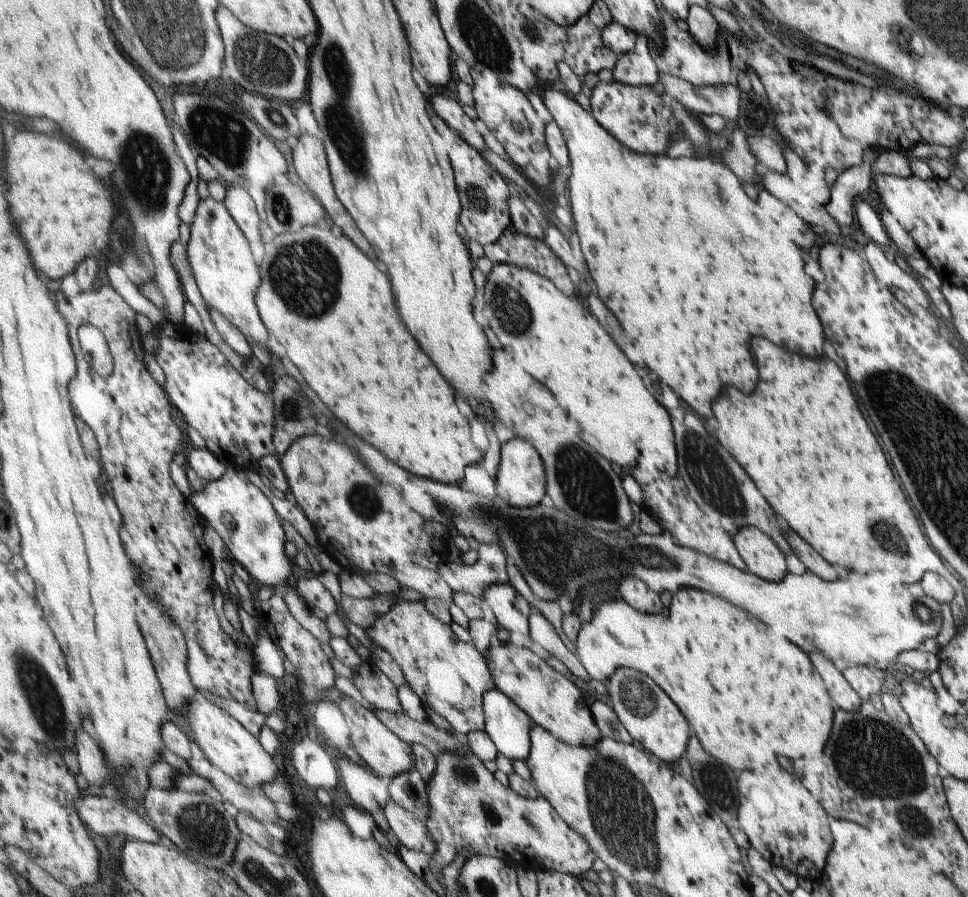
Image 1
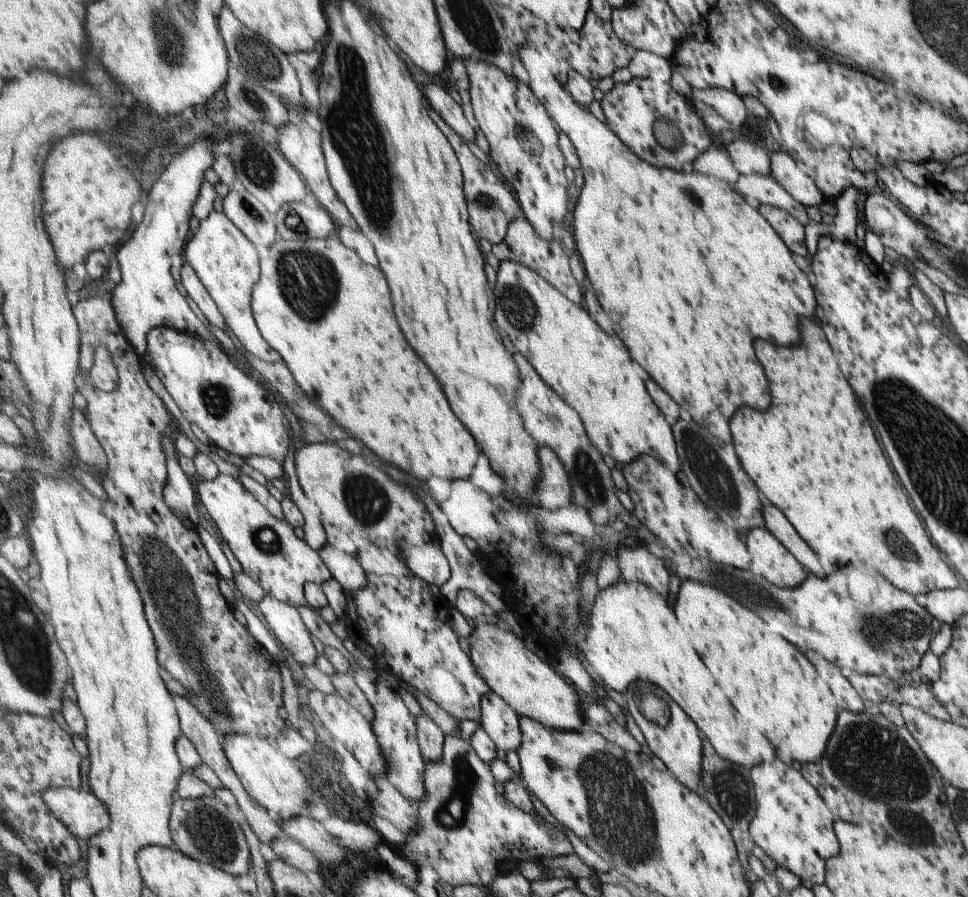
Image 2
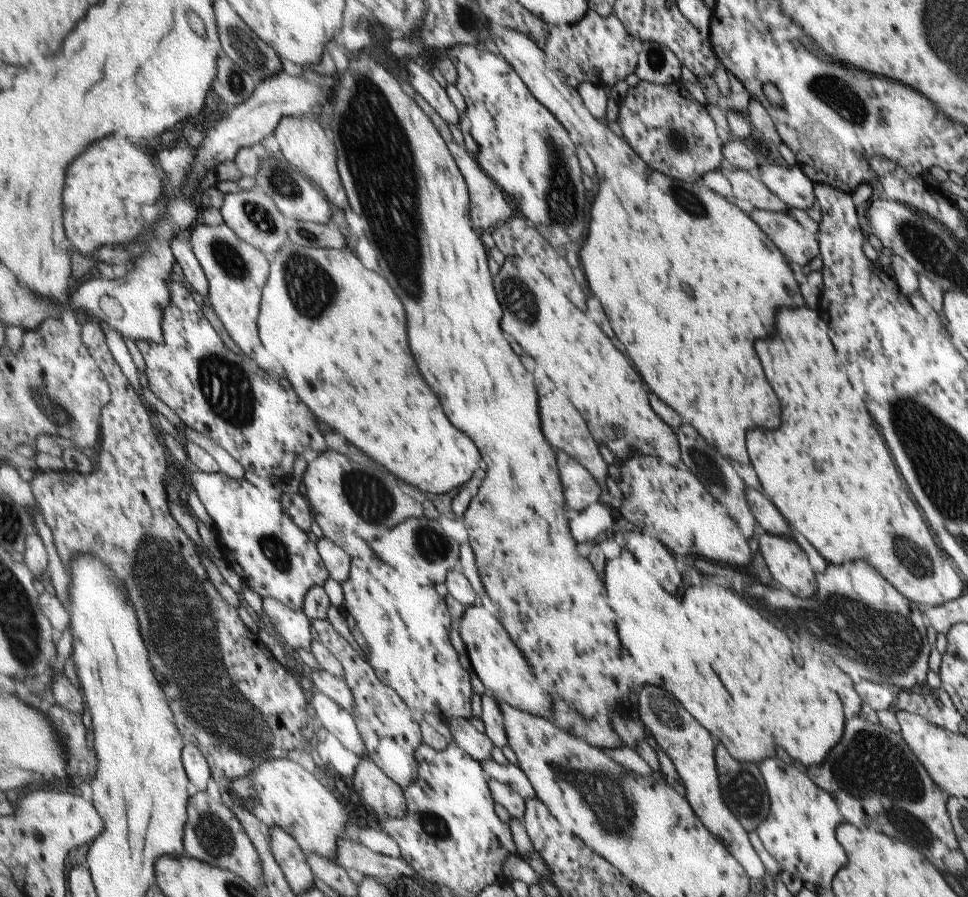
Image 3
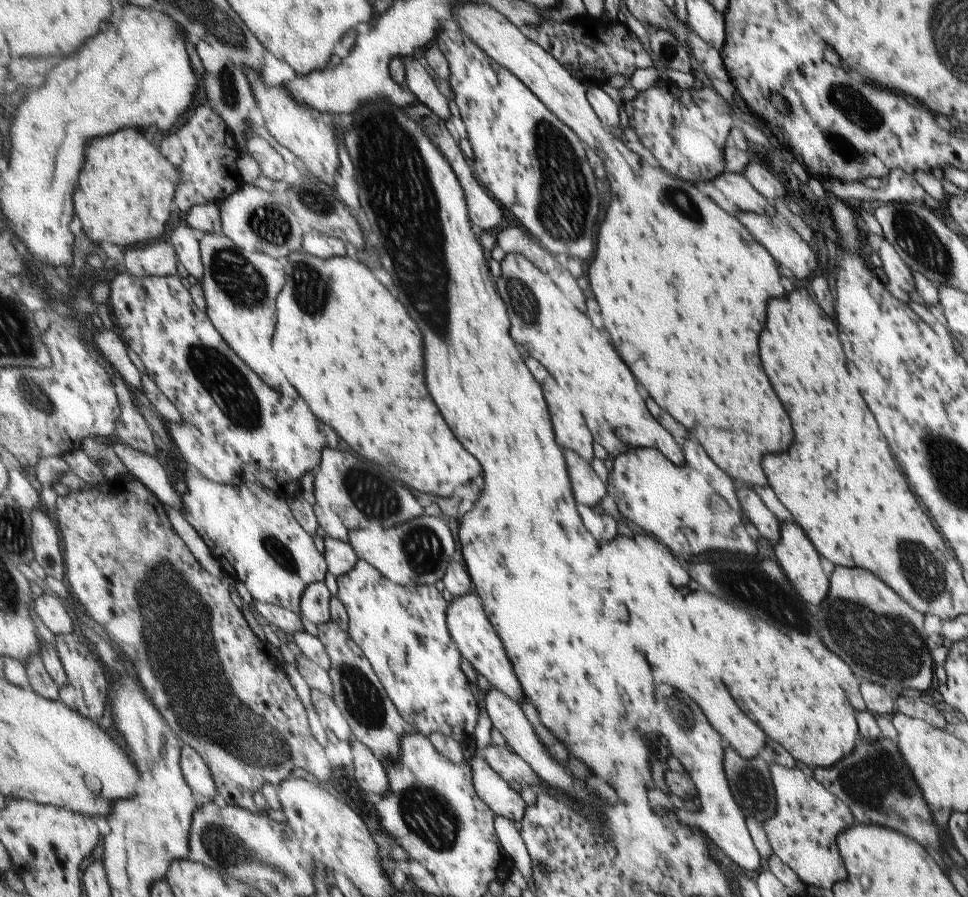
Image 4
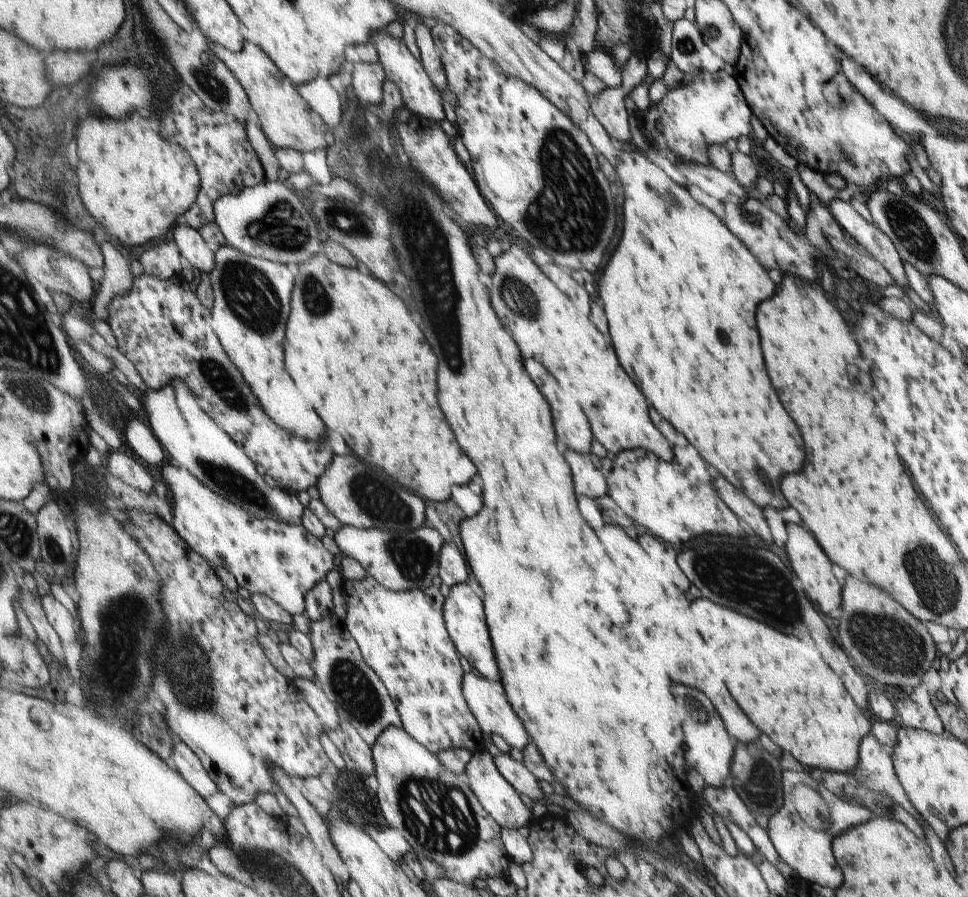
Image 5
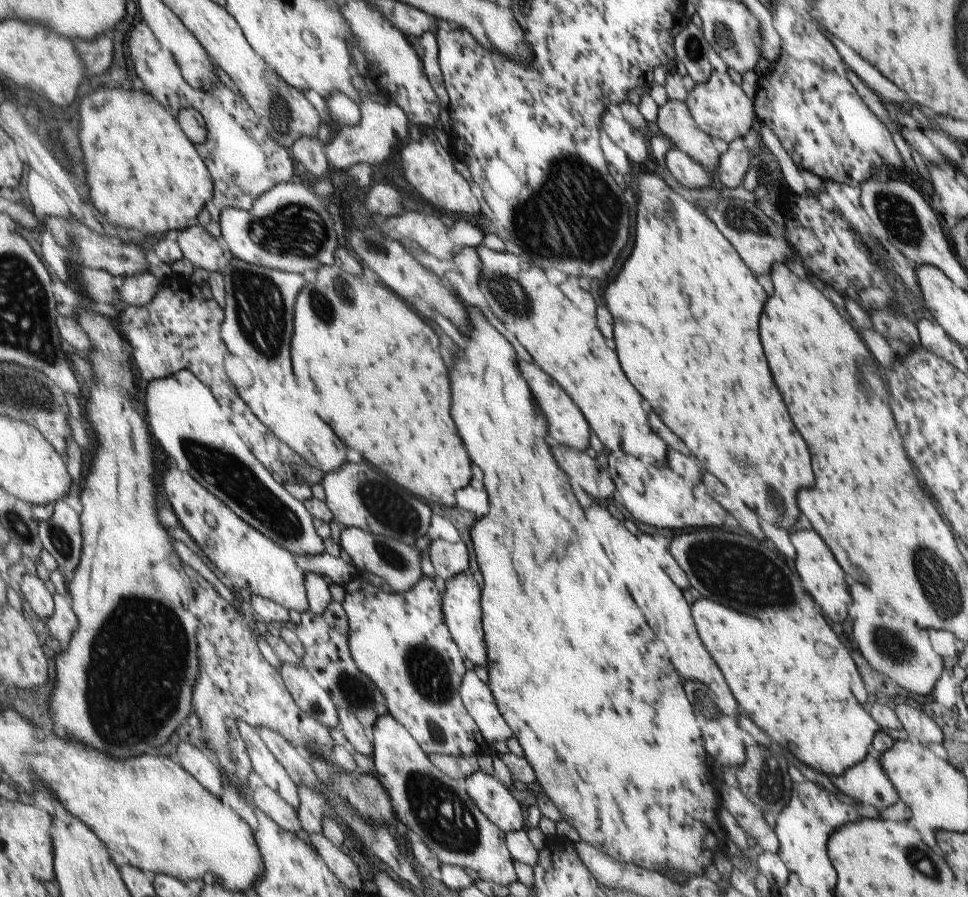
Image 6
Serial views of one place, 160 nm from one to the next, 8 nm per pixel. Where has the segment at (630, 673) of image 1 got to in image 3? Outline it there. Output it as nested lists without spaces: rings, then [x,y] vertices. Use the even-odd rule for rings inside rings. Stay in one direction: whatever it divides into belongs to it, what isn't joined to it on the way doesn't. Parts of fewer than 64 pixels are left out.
[[[643,686],[643,690],[637,694],[637,708],[639,708],[639,718],[645,724],[644,727],[651,731],[657,745],[671,760],[680,776],[685,789],[685,798],[695,816],[737,858],[737,862],[744,867],[749,878],[753,880],[761,878],[765,874],[763,864],[759,856],[753,852],[745,829],[721,798],[718,776],[715,772],[715,760],[713,760],[713,742],[711,742],[709,732],[705,730],[705,727],[697,724],[689,716],[689,712],[663,688]]]

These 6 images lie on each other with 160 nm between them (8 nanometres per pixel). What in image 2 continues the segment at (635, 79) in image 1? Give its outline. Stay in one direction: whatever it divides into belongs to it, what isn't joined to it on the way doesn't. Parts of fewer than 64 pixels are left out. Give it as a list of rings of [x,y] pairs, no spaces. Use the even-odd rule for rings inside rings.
[[[640,49],[632,51],[631,56],[629,65],[626,67],[631,77],[649,78],[658,83],[669,82],[670,60]]]

